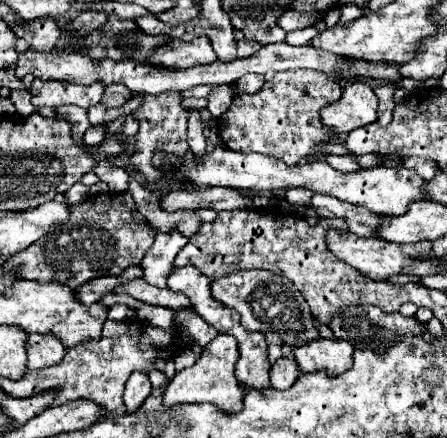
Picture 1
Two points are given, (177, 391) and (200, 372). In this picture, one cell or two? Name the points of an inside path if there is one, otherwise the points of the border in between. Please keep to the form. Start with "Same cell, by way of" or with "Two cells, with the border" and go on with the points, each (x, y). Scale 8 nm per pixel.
Same cell, by way of (190, 384)

